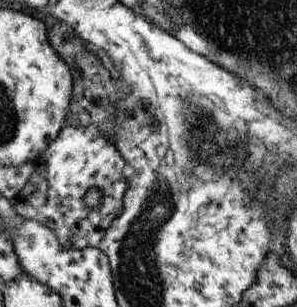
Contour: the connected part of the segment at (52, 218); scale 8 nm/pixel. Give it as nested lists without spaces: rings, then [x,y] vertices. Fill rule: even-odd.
[[[70,124],[38,156],[34,176],[17,196],[17,206],[26,218],[51,227],[64,246],[74,250],[98,247],[107,228],[123,212],[122,198],[127,194],[129,185],[129,180],[124,176],[124,166],[126,159],[114,142],[104,137],[96,126],[76,128]],[[92,187],[98,187],[104,193],[102,204],[96,210],[84,206],[84,193]]]

